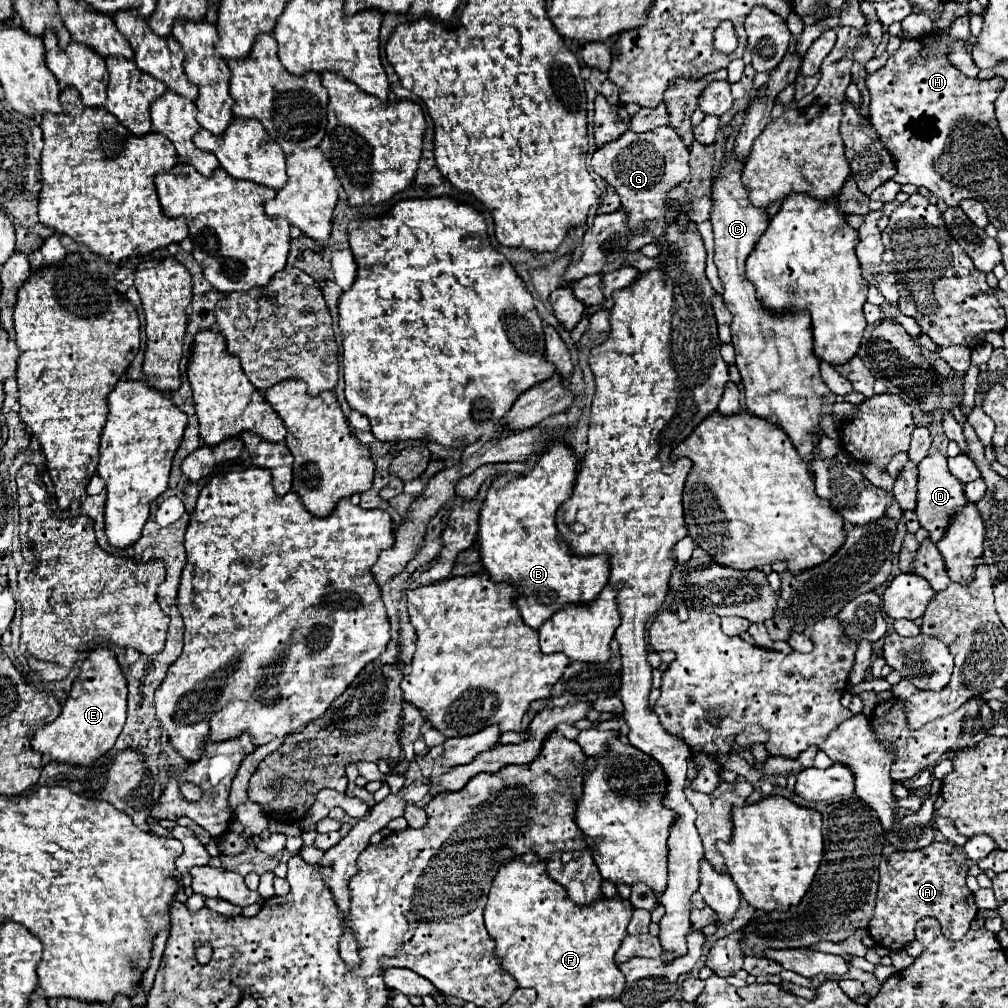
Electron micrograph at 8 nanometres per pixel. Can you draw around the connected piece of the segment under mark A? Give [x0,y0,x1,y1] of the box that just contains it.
[870,841,978,951]

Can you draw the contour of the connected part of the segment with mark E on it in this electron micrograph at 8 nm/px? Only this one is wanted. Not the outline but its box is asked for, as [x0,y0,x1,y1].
[32,647,126,765]

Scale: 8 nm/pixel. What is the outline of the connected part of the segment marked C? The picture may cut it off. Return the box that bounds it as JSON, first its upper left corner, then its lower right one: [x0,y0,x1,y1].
[710,155,836,459]

